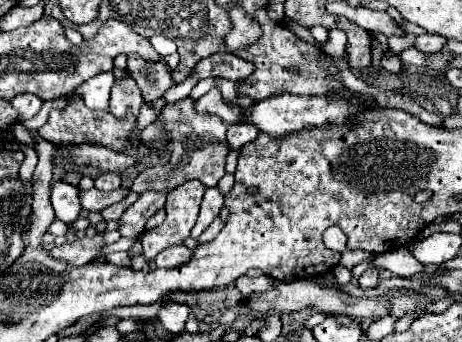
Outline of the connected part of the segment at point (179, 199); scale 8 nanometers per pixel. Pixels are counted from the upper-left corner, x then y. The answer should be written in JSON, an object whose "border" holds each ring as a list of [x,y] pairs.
{"border":[[[191,181],[189,185],[175,187],[167,193],[166,218],[157,229],[146,230],[140,237],[143,253],[149,262],[163,249],[183,244],[195,225],[205,185]]]}

